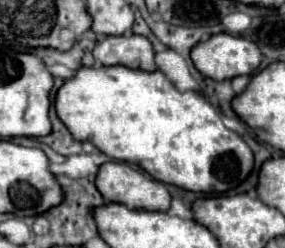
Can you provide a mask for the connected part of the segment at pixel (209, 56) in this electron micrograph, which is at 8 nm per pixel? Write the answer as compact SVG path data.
M218 33L192 49L192 61L202 75L222 81L256 73L262 63L262 51L250 39Z

